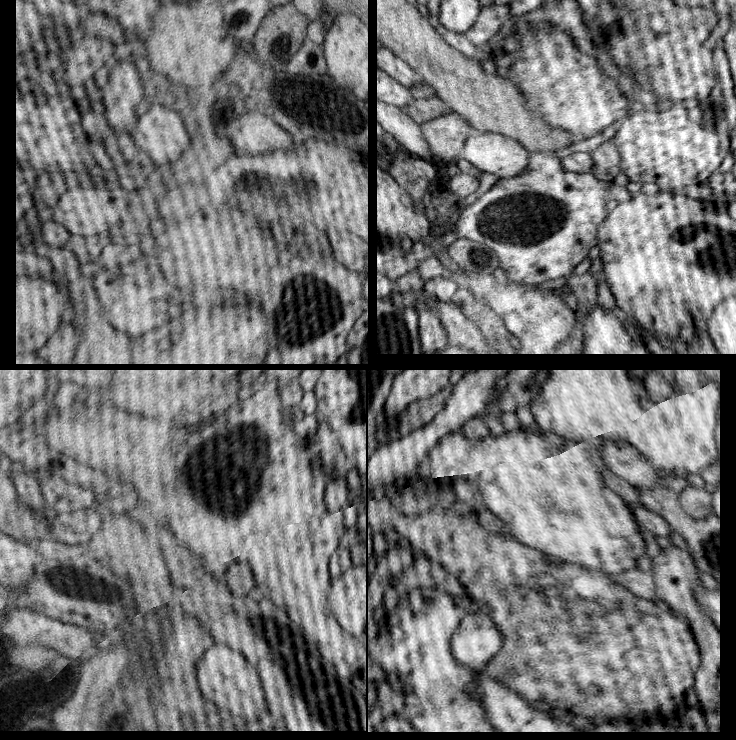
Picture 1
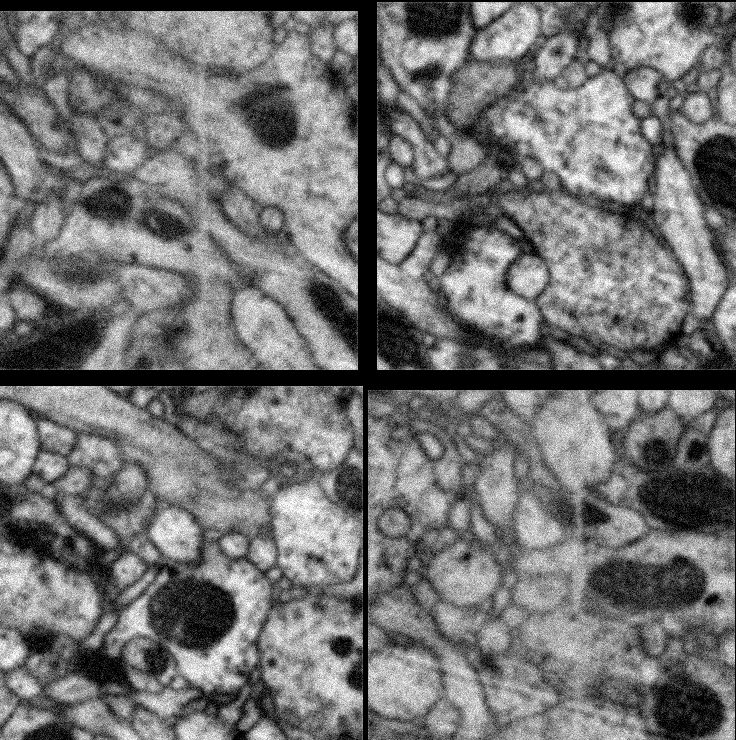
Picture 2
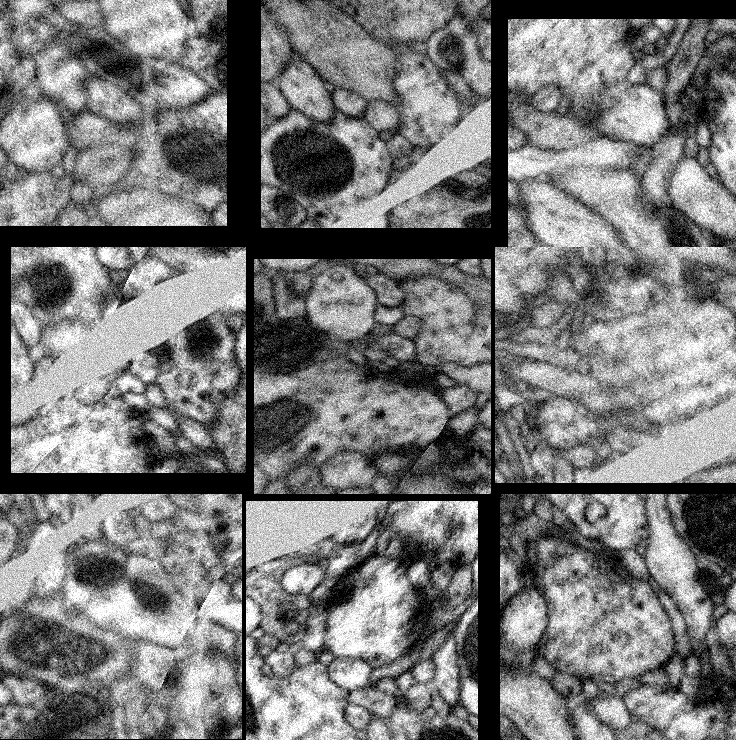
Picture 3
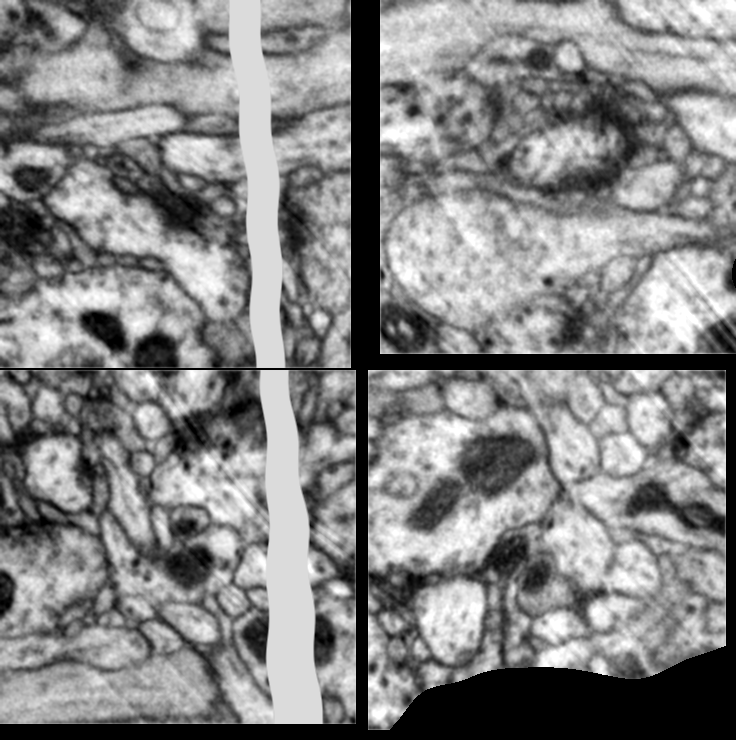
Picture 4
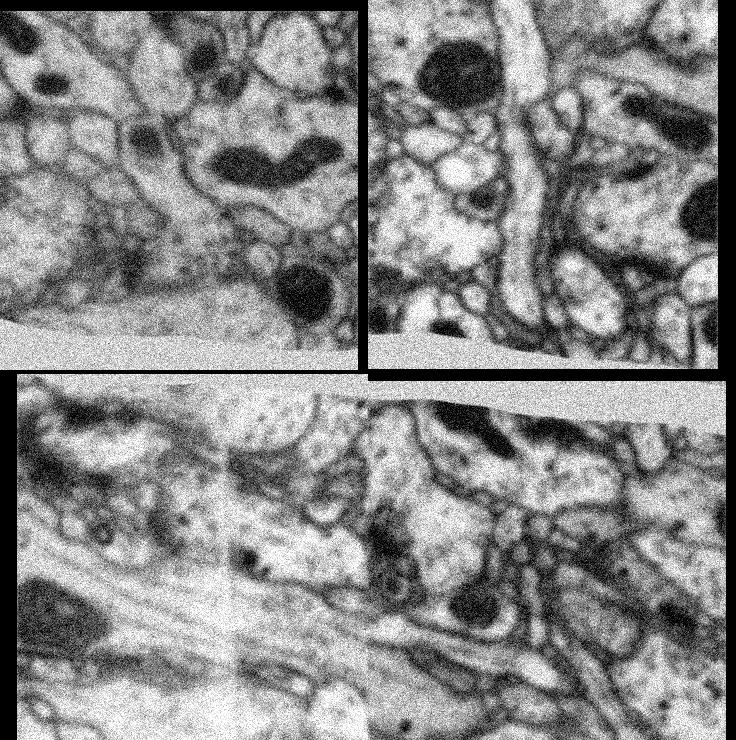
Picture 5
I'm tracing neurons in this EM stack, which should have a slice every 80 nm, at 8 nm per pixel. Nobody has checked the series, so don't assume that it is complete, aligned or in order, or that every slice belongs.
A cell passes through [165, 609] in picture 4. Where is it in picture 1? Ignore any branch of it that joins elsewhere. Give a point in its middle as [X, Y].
[498, 155]

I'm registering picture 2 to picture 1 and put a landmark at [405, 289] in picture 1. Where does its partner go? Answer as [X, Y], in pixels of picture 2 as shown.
[70, 694]

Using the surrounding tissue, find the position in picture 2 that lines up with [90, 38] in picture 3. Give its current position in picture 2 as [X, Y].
[527, 477]

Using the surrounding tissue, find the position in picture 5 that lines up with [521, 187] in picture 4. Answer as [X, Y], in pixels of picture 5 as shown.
[156, 427]

